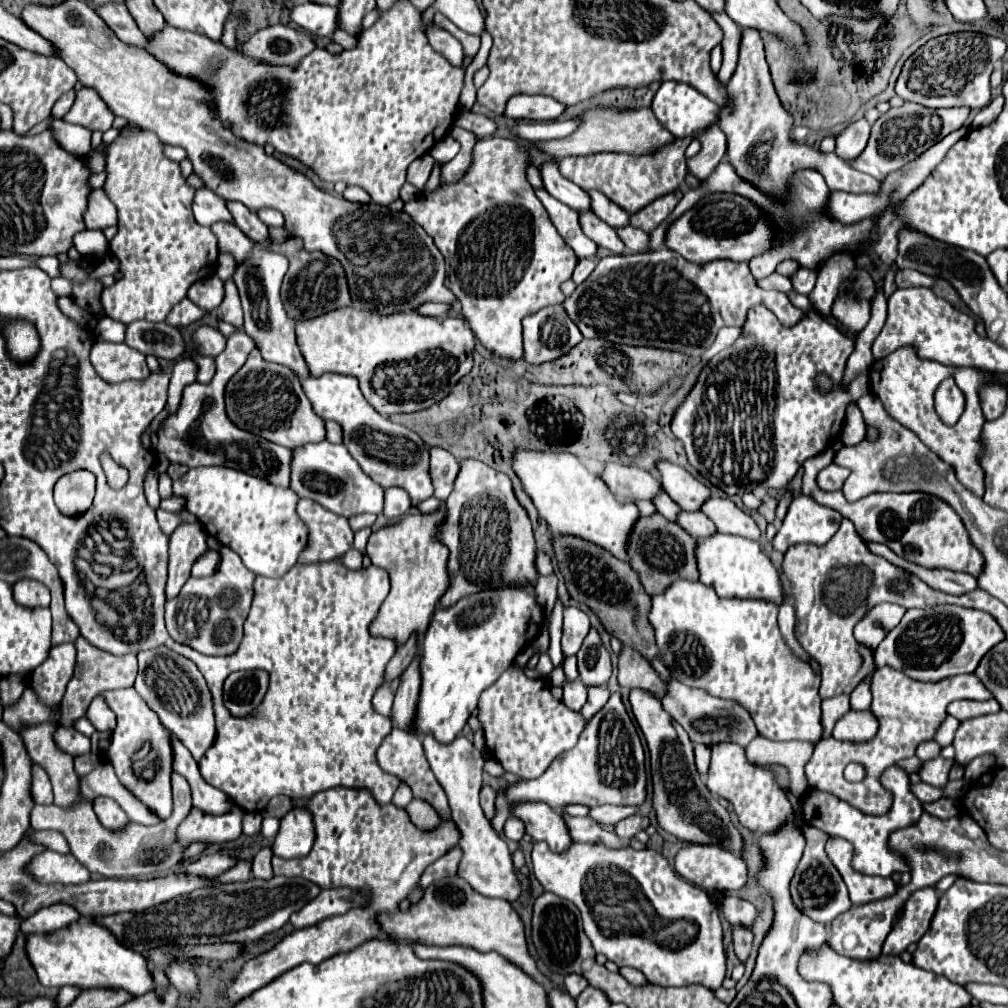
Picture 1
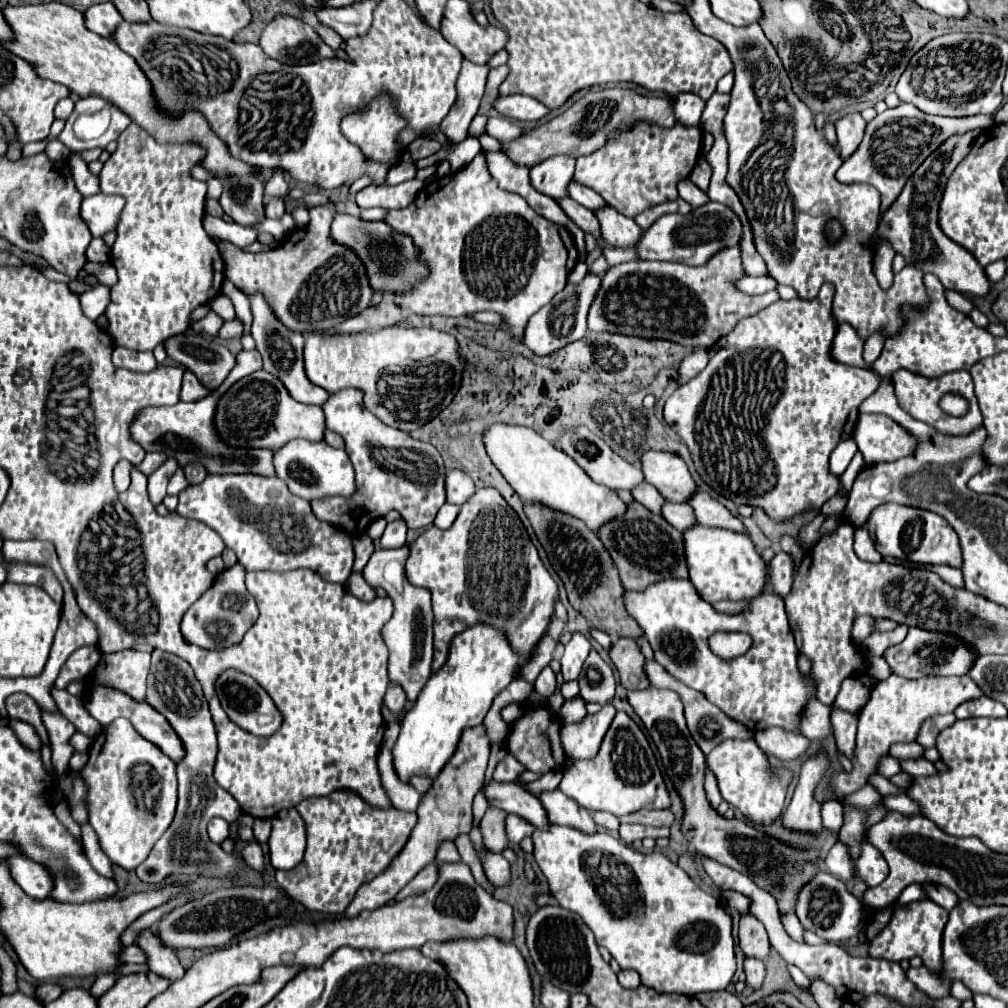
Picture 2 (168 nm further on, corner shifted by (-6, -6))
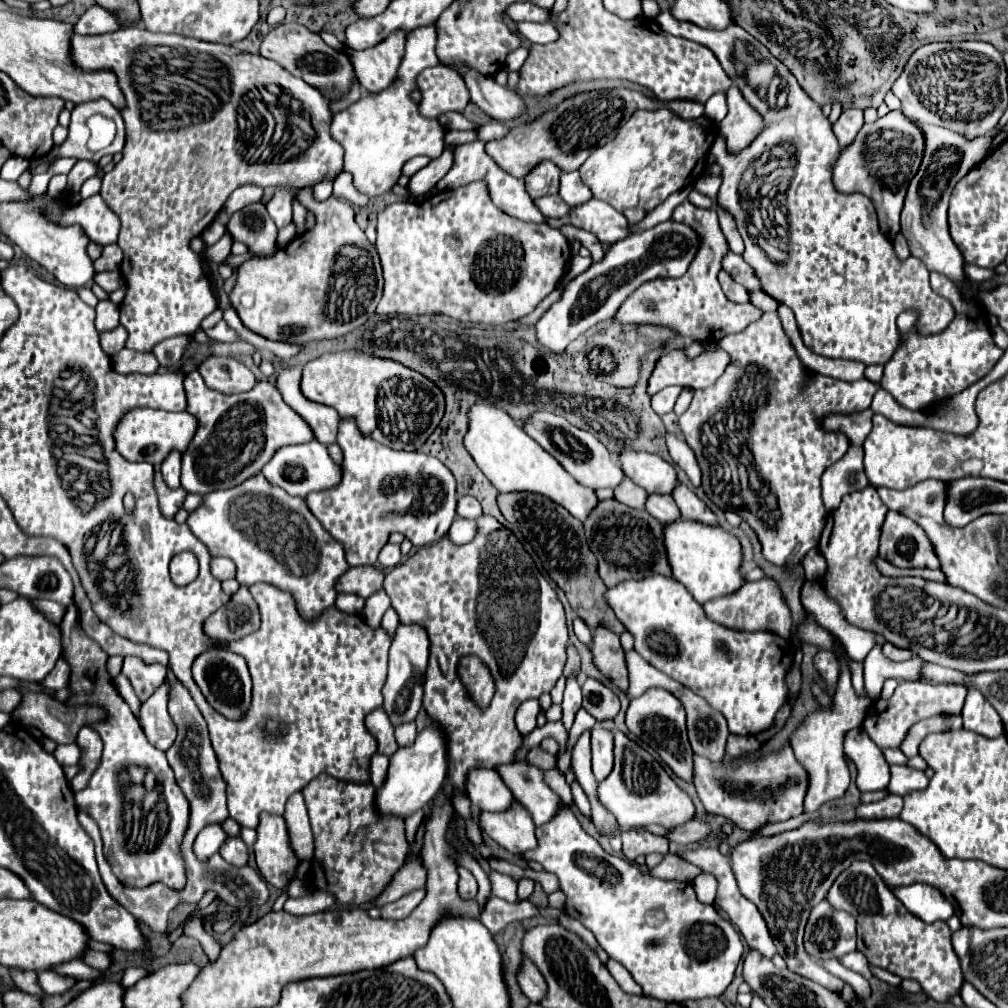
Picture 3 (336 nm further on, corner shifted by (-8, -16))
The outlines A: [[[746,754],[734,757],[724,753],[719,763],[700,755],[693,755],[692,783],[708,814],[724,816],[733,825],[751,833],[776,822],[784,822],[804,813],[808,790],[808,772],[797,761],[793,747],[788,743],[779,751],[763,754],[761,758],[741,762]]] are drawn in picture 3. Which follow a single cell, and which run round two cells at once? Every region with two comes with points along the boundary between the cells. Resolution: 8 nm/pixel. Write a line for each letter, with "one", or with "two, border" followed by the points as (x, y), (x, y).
A: one

